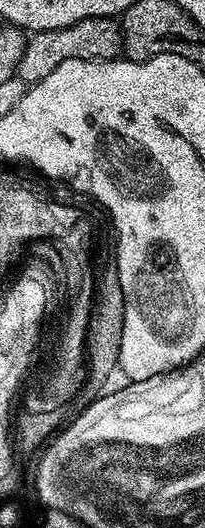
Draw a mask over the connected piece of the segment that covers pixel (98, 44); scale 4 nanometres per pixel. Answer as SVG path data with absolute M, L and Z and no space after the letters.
M109 16L85 18L79 22L73 22L71 26L28 35L19 59L17 75L30 86L41 82L48 74L53 74L53 70L57 70L57 66L61 66L61 62L69 58L113 60L122 53L122 50L123 30L118 19Z

